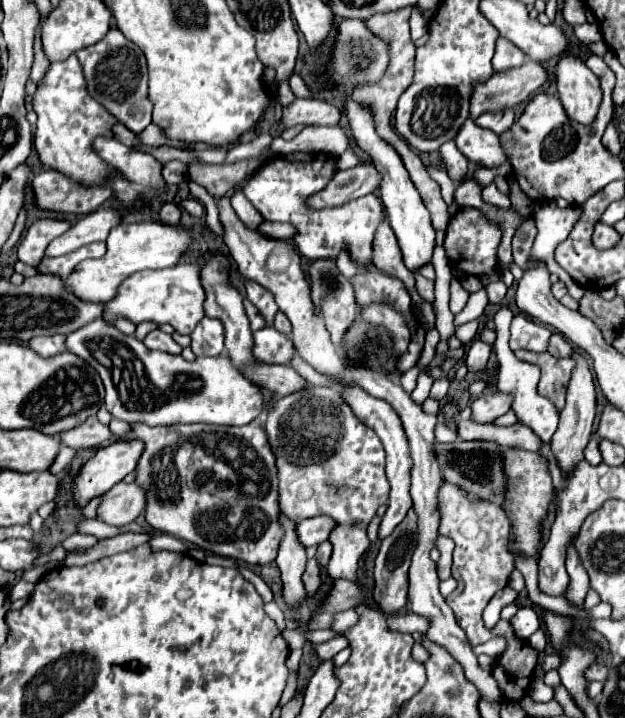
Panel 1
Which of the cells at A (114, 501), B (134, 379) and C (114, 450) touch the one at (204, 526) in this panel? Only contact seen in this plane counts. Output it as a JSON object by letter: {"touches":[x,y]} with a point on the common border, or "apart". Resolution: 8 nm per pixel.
{"A":{"touches":[145,493]},"B":{"touches":[198,422]},"C":{"touches":[142,451]}}

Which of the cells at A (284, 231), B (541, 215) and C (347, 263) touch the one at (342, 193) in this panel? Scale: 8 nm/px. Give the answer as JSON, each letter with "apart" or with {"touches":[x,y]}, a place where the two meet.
{"A":"apart","B":"apart","C":"apart"}

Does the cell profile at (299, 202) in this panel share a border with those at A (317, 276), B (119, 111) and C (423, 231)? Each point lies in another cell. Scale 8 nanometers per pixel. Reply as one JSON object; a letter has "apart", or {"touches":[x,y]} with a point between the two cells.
{"A":{"touches":[325,257]},"B":"apart","C":{"touches":[383,207]}}

